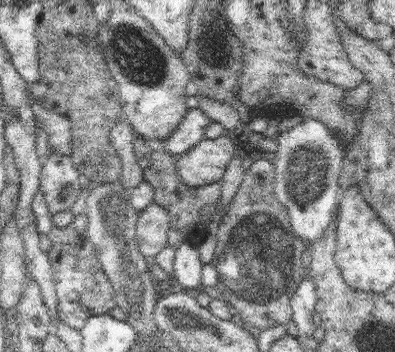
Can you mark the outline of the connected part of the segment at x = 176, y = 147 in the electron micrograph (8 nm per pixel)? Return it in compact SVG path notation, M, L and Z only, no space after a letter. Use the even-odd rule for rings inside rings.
M199 107L187 109L179 127L173 131L173 135L169 139L163 139L159 143L159 147L163 151L167 151L169 155L183 155L191 147L195 147L199 141L203 141L209 123L211 123L211 119Z

